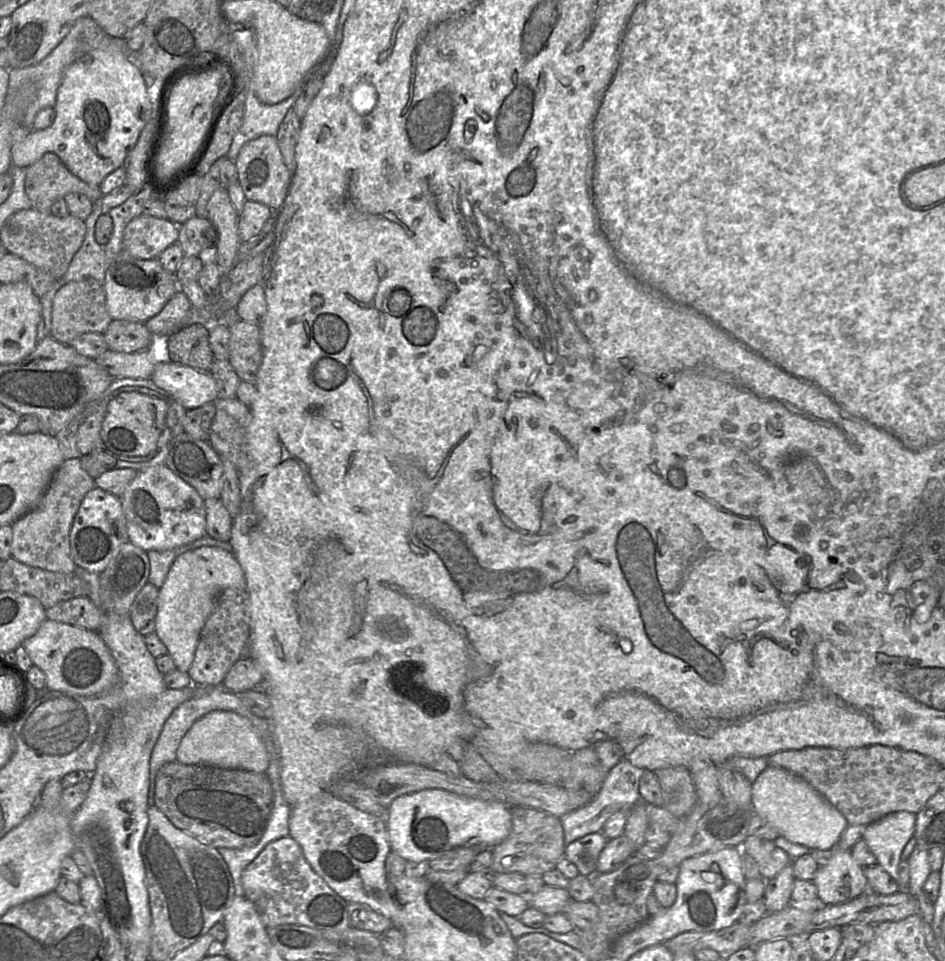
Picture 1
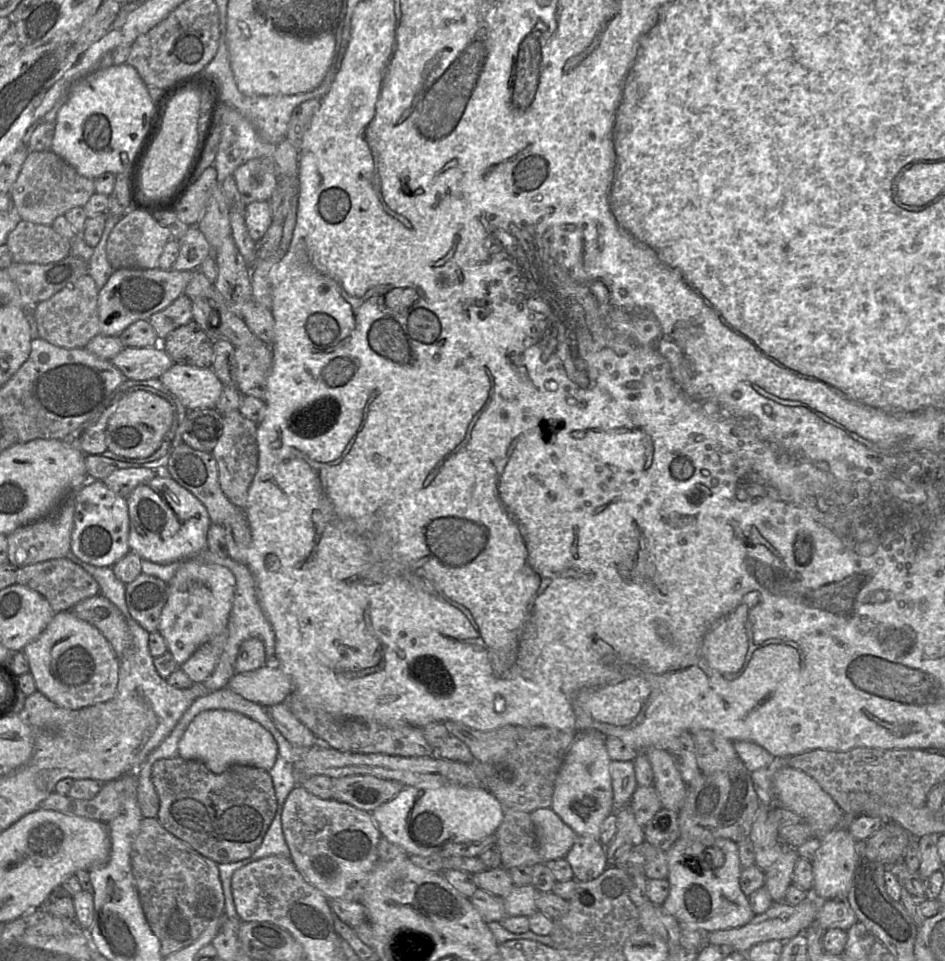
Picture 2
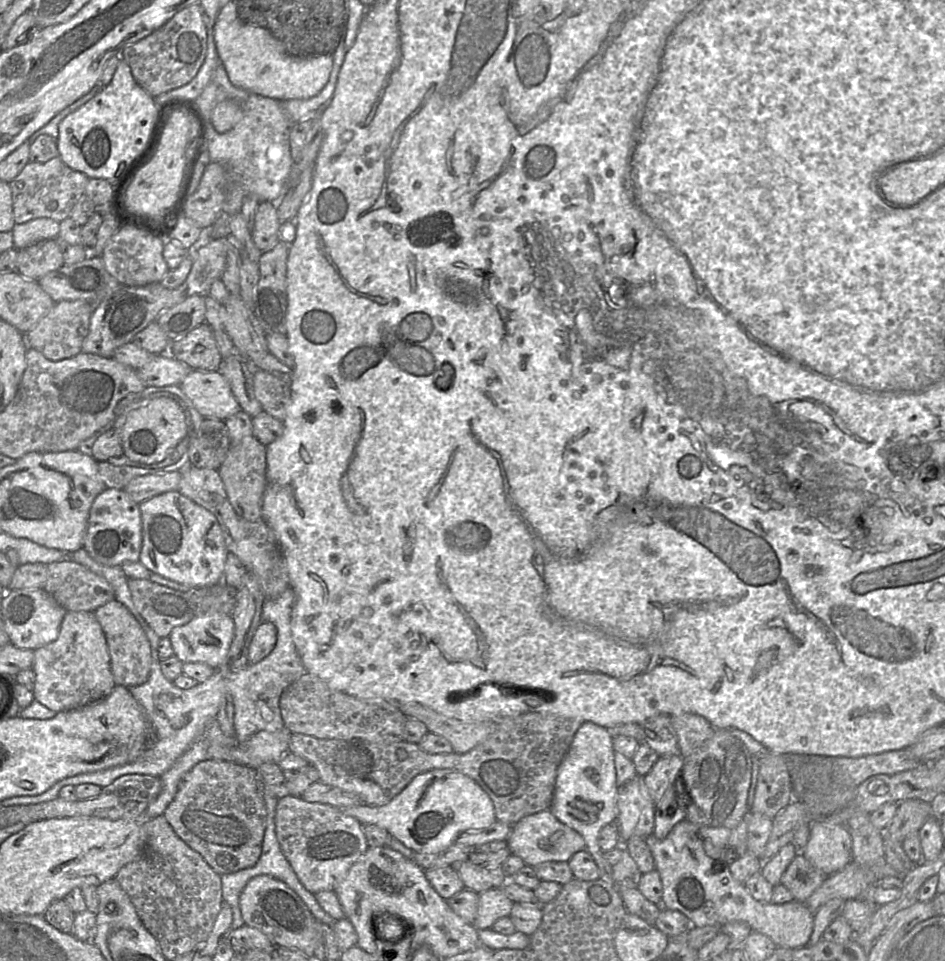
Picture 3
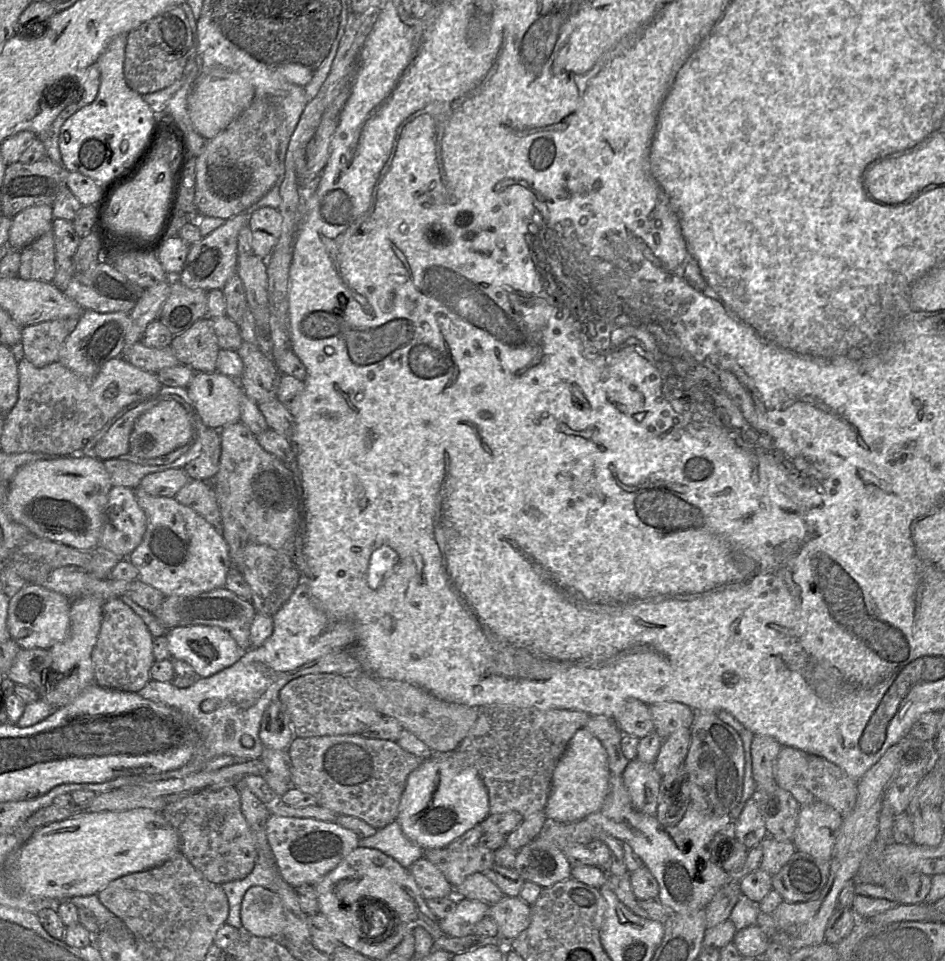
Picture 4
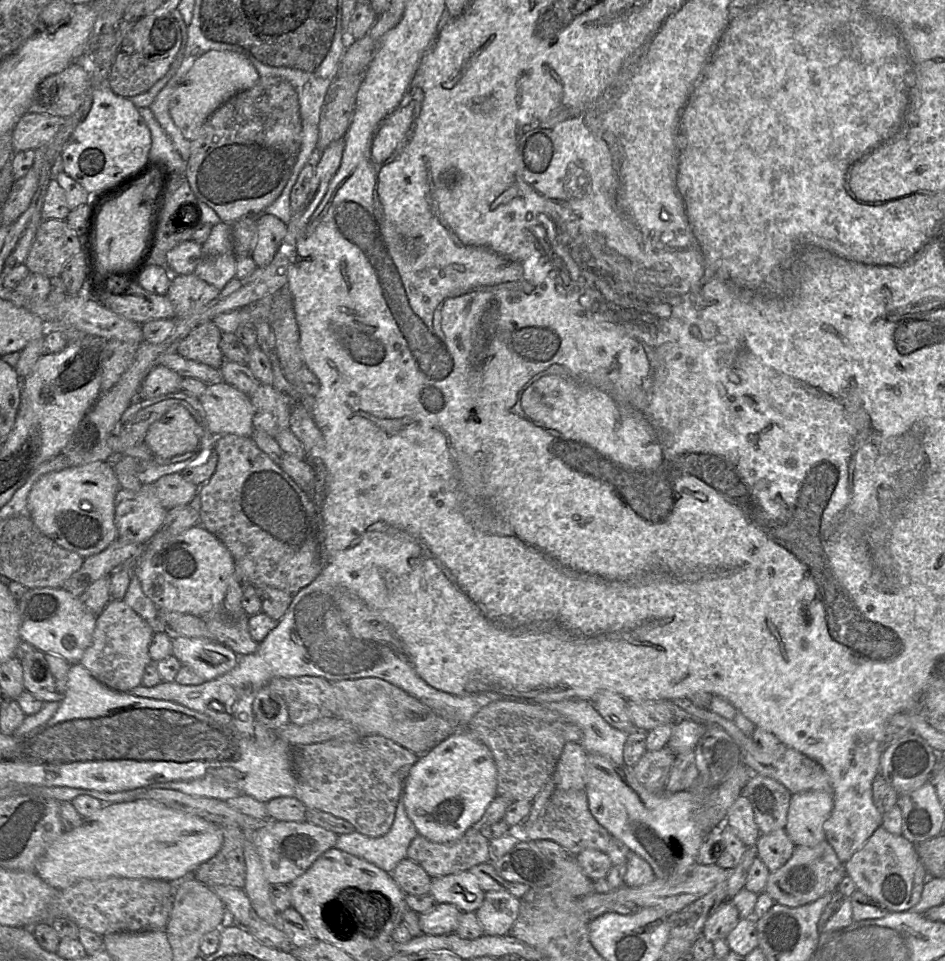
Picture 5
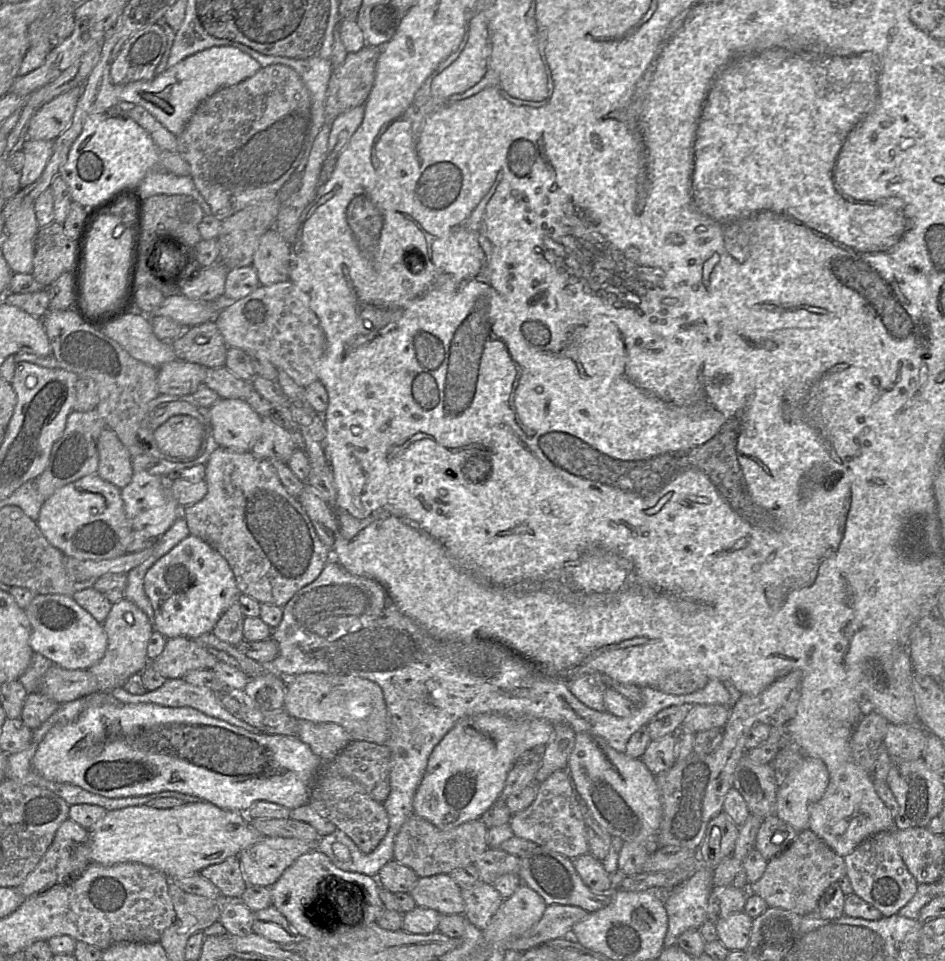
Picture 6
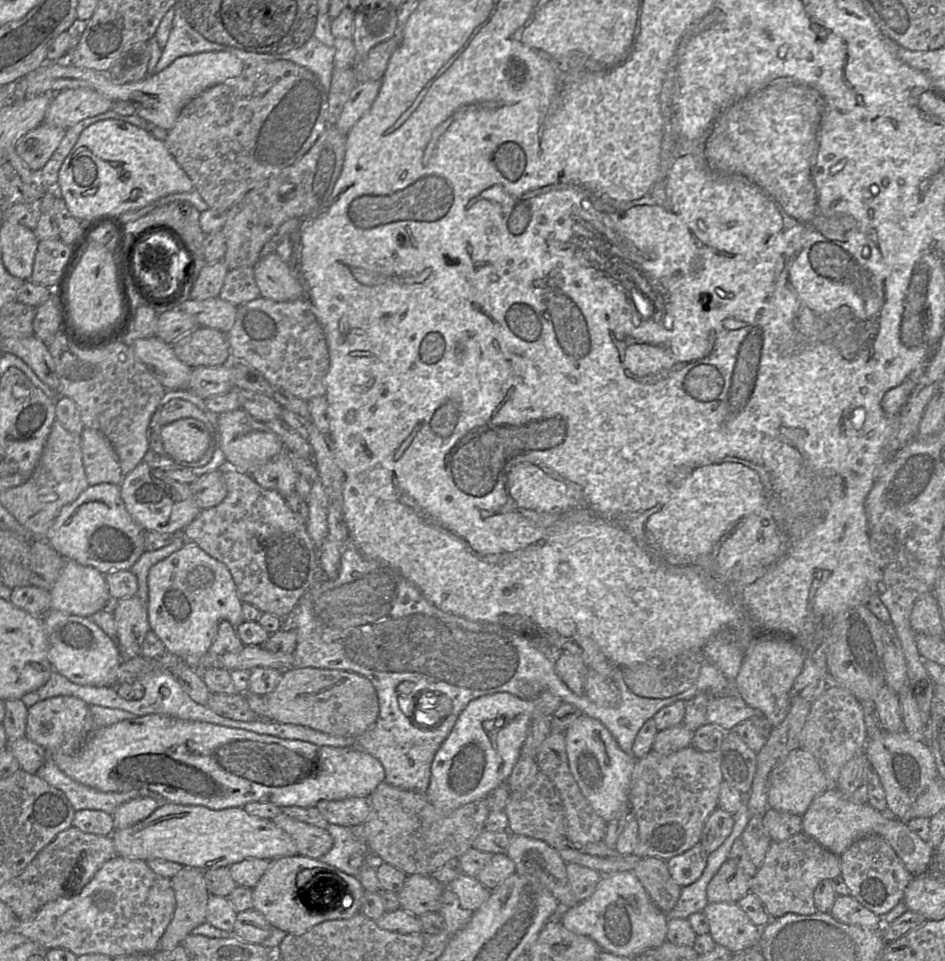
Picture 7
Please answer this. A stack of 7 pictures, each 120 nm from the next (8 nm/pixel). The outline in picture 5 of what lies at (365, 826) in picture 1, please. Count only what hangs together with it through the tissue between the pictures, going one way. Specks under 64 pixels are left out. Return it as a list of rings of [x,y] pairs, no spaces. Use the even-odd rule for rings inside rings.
[[[271,821],[251,834],[263,864],[265,877],[270,884],[291,883],[320,855],[334,848],[338,837],[338,834],[307,821]]]

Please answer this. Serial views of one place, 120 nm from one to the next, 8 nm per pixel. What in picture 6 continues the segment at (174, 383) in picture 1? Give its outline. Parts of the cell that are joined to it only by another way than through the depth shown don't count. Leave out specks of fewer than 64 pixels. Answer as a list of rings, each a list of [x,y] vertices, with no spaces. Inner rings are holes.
[[[219,398],[208,412],[218,446],[251,451],[260,437],[262,418],[245,400]]]

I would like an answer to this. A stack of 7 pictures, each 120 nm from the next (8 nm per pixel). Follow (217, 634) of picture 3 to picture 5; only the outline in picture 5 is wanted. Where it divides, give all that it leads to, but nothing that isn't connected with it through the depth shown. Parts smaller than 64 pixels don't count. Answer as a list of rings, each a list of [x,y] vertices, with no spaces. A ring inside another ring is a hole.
[[[178,637],[172,640],[173,656],[182,665],[193,668],[206,681],[213,680],[231,671],[238,663],[239,655],[228,646],[205,638]]]

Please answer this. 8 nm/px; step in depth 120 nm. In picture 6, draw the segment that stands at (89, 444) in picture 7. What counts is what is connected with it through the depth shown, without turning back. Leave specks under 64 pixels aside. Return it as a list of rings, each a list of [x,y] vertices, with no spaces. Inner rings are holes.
[[[105,428],[97,442],[99,463],[97,474],[119,489],[126,487],[132,480],[132,456],[121,443],[115,432]]]

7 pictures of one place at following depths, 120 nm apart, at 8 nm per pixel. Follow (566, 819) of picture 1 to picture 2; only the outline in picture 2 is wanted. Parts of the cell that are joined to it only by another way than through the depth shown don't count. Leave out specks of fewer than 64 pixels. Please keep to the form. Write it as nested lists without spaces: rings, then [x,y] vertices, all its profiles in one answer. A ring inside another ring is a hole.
[[[611,761],[610,774],[613,790],[613,813],[616,813],[629,804],[638,786],[634,761]]]

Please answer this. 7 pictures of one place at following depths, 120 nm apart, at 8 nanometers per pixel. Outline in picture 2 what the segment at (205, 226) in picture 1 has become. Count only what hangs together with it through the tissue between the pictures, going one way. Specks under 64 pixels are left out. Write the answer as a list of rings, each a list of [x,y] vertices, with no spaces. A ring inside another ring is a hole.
[[[190,225],[186,234],[178,240],[179,255],[173,270],[176,271],[193,271],[200,268],[204,259],[211,254],[211,246],[206,240],[203,233],[200,231],[197,225]]]

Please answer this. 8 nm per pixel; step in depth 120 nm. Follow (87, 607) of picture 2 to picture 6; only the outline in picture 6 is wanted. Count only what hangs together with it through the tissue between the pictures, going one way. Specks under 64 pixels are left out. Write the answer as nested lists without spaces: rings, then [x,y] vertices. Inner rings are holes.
[[[126,598],[112,605],[102,626],[107,635],[107,648],[103,657],[89,670],[97,676],[102,692],[111,692],[123,687],[131,676],[141,673],[148,665],[147,646],[154,628],[147,615]]]

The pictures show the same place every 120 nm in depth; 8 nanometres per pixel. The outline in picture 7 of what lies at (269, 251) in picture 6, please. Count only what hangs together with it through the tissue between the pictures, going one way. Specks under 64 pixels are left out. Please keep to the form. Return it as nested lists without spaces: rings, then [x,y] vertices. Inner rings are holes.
[[[274,252],[260,258],[254,266],[256,284],[260,295],[276,302],[302,298],[302,287],[288,263]]]

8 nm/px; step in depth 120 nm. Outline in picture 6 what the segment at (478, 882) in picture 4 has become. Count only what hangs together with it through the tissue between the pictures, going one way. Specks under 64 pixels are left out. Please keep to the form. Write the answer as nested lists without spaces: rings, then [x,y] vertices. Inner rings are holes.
[[[448,874],[420,877],[409,892],[417,907],[436,910],[440,914],[464,914],[461,887]]]

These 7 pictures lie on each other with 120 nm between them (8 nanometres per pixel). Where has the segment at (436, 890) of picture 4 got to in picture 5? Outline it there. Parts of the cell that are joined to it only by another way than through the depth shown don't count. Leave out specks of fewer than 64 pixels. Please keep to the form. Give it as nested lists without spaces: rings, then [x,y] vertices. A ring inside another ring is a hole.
[[[403,859],[390,873],[406,894],[426,895],[430,893],[432,877],[415,861]]]

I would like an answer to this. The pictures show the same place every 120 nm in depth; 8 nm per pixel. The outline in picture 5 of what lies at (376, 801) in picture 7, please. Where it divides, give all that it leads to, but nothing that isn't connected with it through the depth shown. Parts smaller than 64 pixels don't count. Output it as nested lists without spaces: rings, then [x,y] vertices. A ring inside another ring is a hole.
[[[472,827],[460,838],[446,843],[433,842],[418,834],[408,847],[407,858],[418,863],[432,878],[469,871],[472,867],[491,860],[489,841]]]

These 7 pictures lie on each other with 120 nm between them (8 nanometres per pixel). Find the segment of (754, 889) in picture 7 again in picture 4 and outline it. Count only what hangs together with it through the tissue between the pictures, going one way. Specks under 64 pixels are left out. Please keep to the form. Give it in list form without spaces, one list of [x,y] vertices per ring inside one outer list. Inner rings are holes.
[[[796,851],[780,871],[771,877],[772,888],[786,902],[806,902],[817,896],[830,875],[830,861]]]

